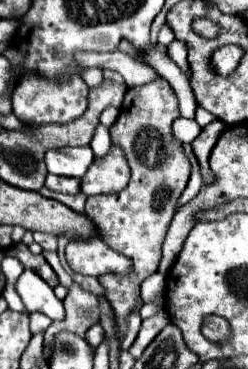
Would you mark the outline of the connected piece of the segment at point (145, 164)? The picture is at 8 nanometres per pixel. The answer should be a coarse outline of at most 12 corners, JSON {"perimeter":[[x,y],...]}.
{"perimeter":[[129,88],[109,128],[131,180],[91,196],[99,238],[133,262],[99,276],[119,342],[159,268],[189,158],[175,90]]}

